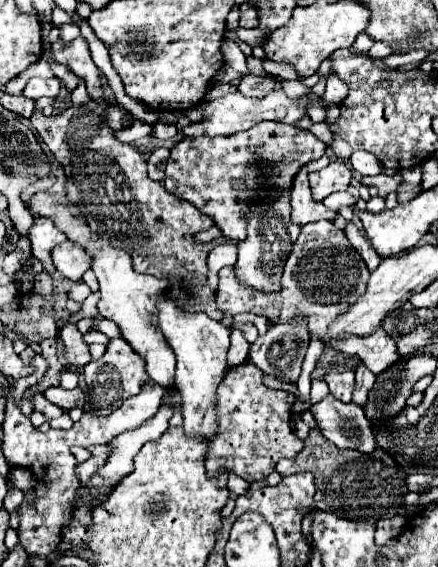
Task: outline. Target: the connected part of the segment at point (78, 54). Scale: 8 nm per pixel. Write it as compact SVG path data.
M79 36L71 44L63 44L61 40L57 40L51 46L51 58L53 58L53 62L69 66L79 78L83 78L85 84L87 84L87 92L93 100L103 98L99 70L97 70L97 66L93 64L93 60L89 56L89 46L87 46L85 38Z

